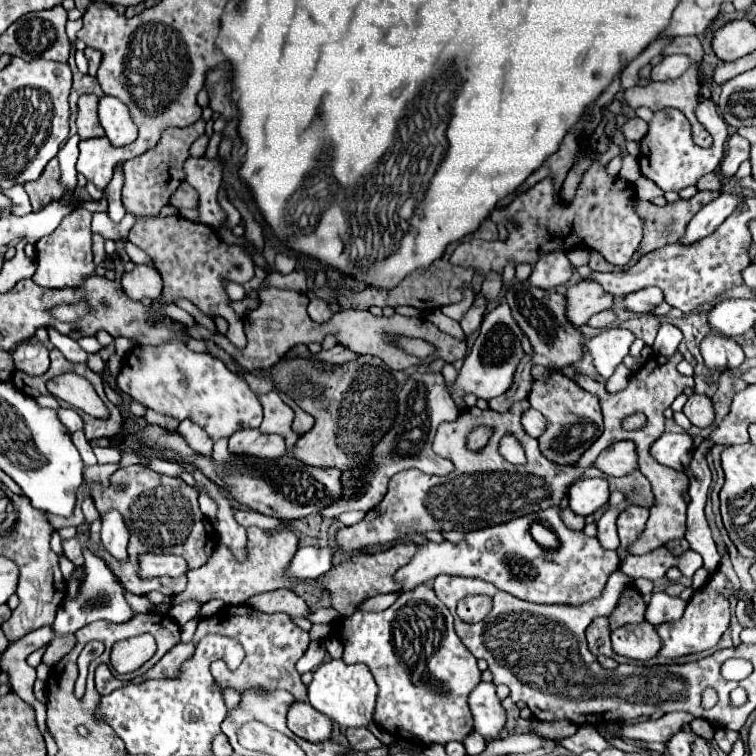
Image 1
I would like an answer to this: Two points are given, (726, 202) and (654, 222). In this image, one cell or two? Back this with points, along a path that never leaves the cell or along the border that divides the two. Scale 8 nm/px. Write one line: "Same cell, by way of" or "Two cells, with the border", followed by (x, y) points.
Two cells, with the border (680, 242), (685, 236), (691, 219), (705, 205), (717, 199), (720, 193)

